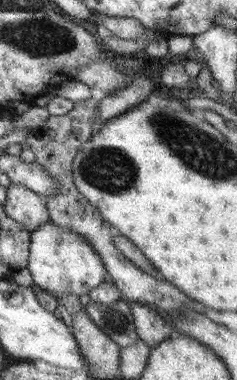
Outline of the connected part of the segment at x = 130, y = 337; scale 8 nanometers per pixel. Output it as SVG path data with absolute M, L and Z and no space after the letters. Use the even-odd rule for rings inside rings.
M119 300L107 305L90 301L84 308L90 314L91 321L95 322L95 325L101 328L115 344L125 348L140 340L134 327L133 310L126 301Z

